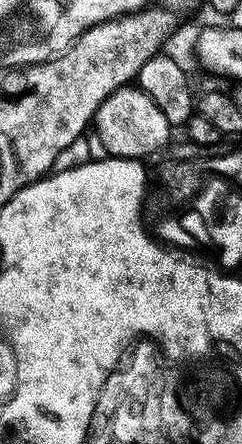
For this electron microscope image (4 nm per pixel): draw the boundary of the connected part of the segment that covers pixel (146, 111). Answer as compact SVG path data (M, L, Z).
M136 85L120 87L100 102L94 120L94 133L102 141L109 156L141 161L147 160L147 155L152 155L155 151L163 152L173 138L171 135L174 135L166 117L162 117L162 109L158 109L152 98Z

